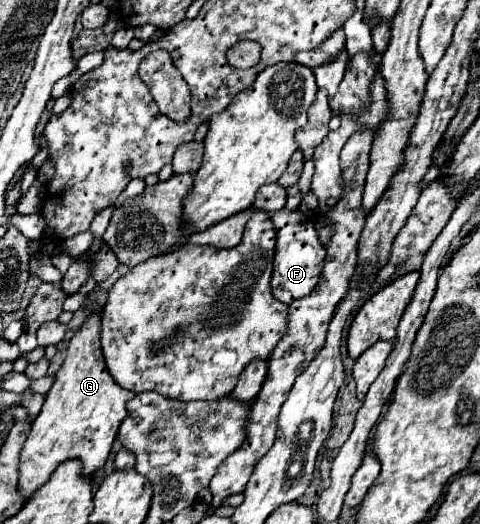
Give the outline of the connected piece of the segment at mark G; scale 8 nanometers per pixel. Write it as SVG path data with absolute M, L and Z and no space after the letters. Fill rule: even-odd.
M93 312L71 338L67 358L45 396L41 414L33 422L29 438L21 450L19 492L23 496L23 502L27 502L27 498L35 494L35 490L39 490L39 486L43 486L47 478L51 478L53 470L65 460L81 460L81 474L89 478L99 468L103 468L109 458L117 430L127 416L127 402L133 400L135 394L131 390L123 390L111 378L101 354L99 328L101 314Z

